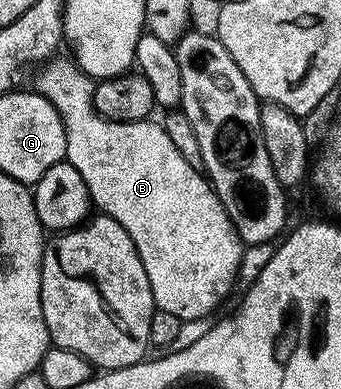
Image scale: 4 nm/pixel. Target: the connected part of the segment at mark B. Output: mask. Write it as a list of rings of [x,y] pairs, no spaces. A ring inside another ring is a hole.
[[[54,57],[36,71],[35,90],[54,105],[62,118],[66,129],[65,157],[75,172],[83,176],[90,203],[111,220],[119,220],[127,236],[131,236],[131,244],[135,244],[135,252],[139,252],[139,260],[143,260],[143,272],[147,272],[147,284],[151,284],[156,309],[179,316],[181,323],[209,318],[212,310],[232,292],[233,285],[238,285],[237,273],[243,253],[241,238],[213,185],[201,170],[191,168],[191,164],[183,160],[160,121],[116,122],[103,117],[93,103],[94,79],[84,74],[76,62],[61,57]]]

